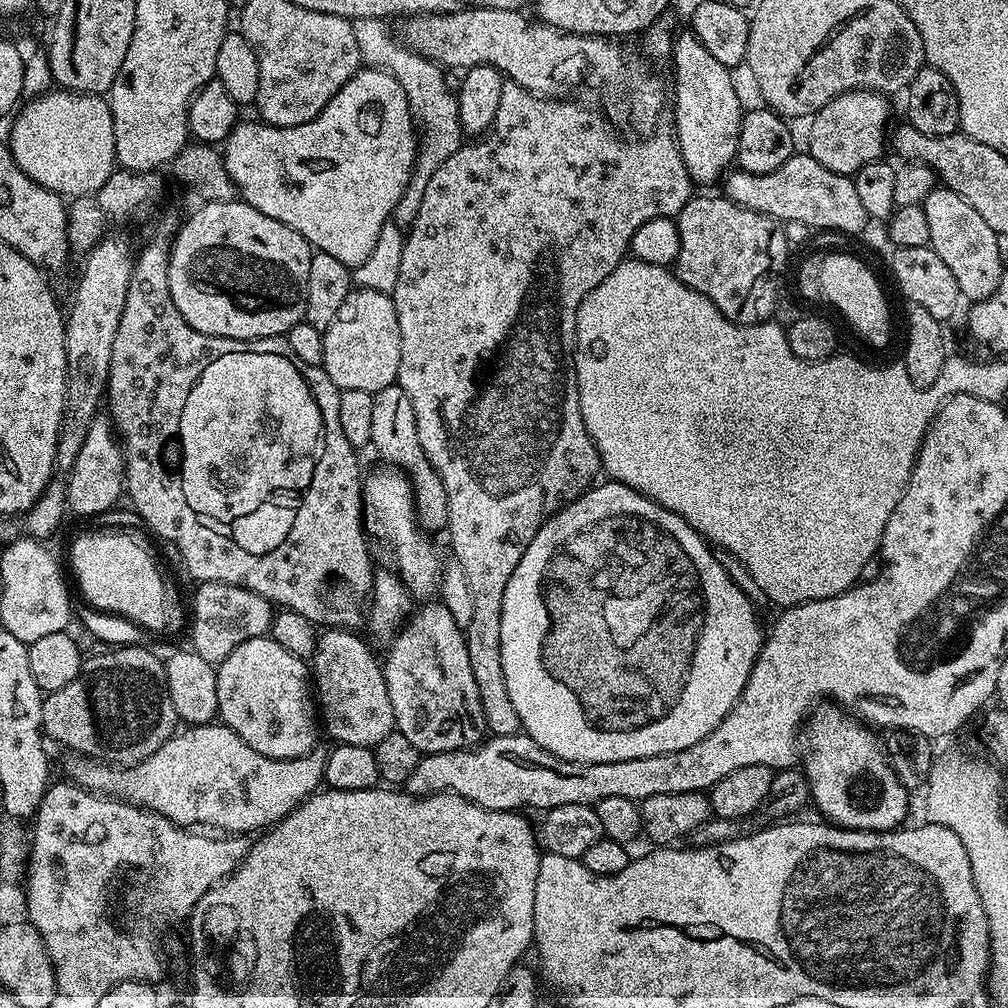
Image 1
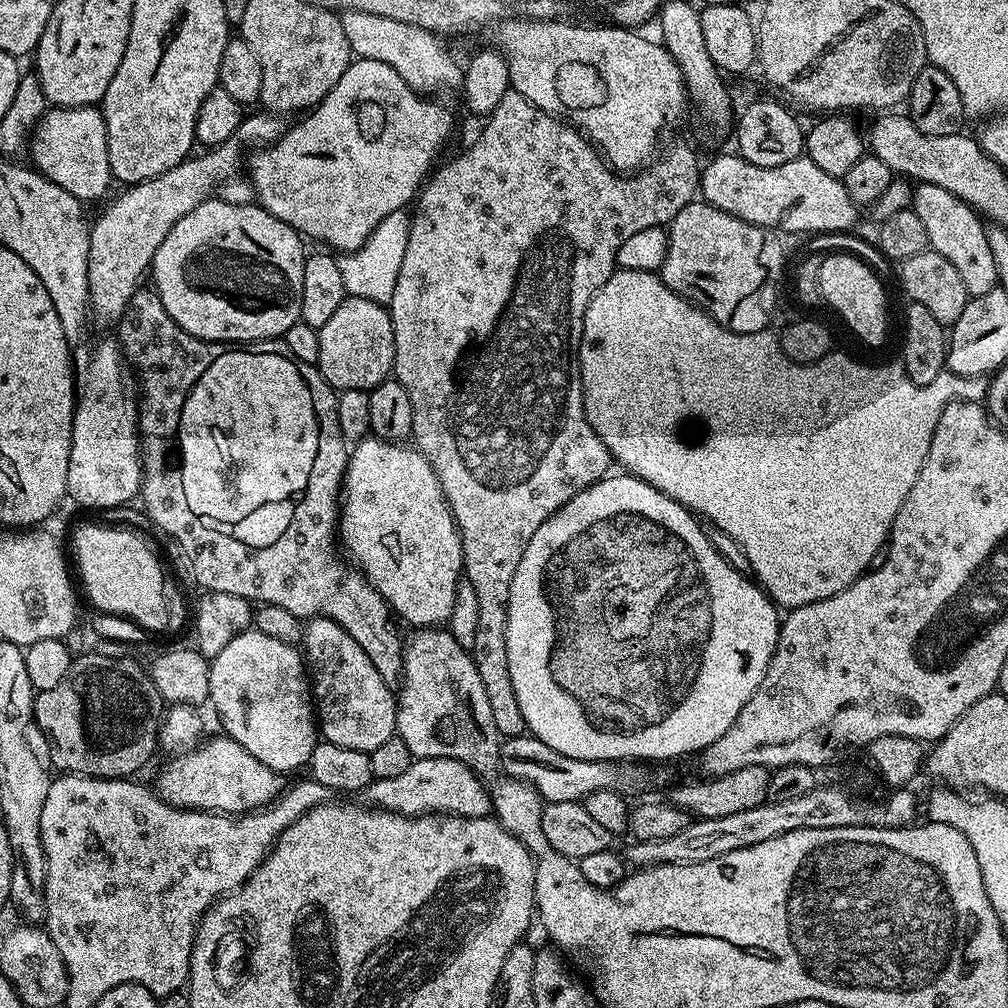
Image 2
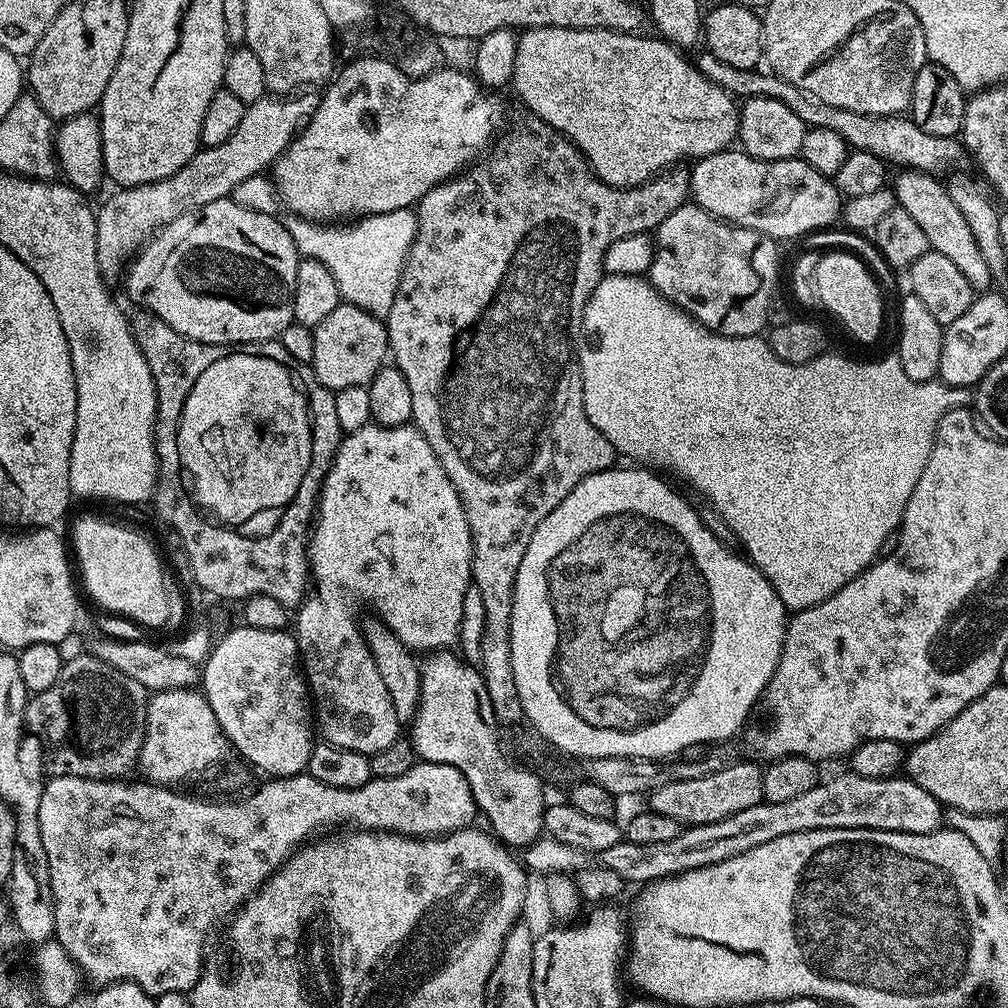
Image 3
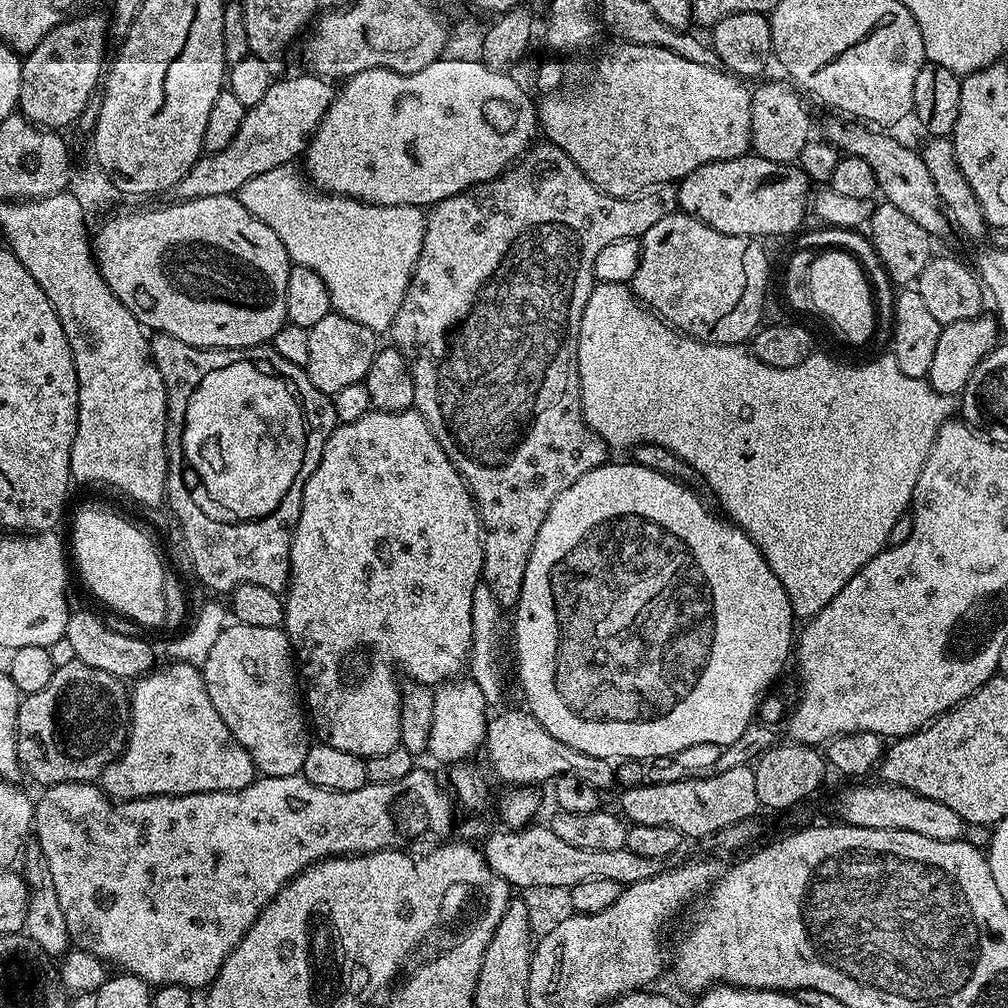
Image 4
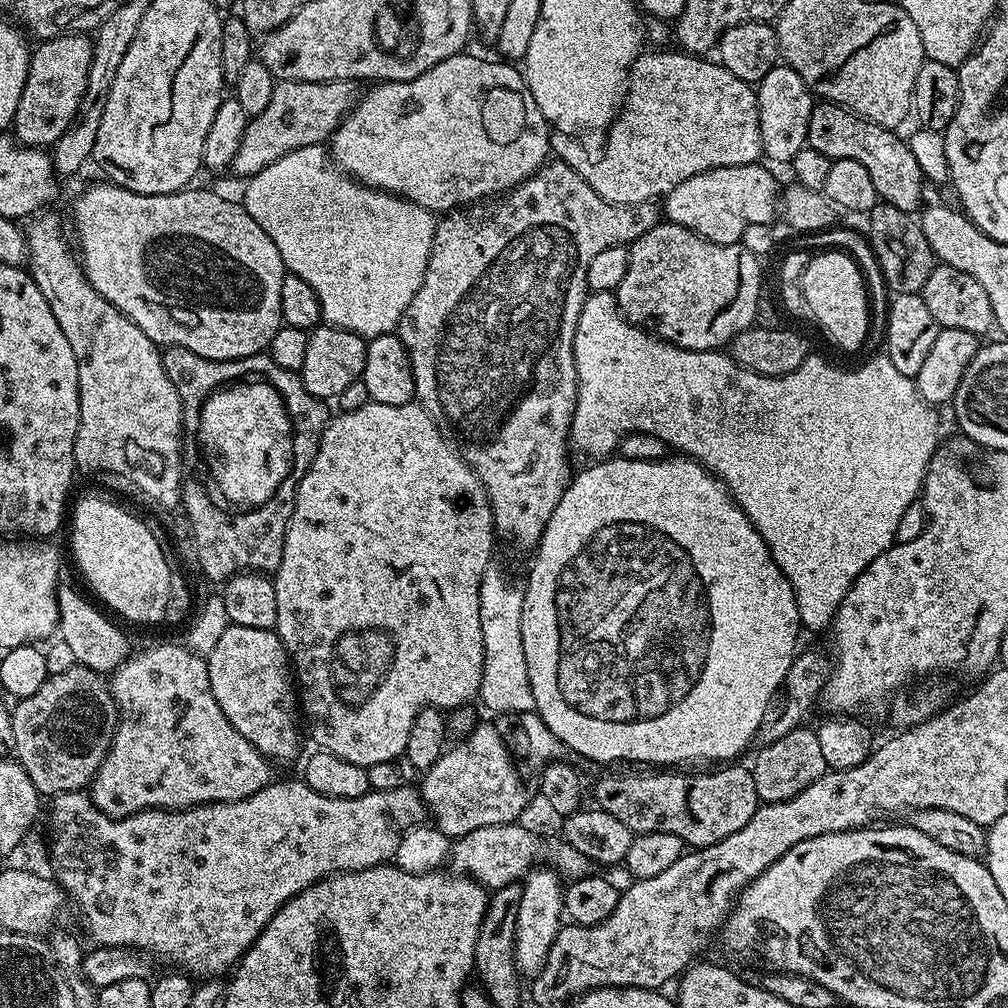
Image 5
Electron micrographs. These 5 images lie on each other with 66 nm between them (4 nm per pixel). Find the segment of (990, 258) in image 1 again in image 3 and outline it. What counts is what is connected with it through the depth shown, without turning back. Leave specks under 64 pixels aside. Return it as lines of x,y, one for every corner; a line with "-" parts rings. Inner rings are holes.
906,168
897,171
896,203
910,218
914,218
915,224
922,229
922,234
926,234
928,247
933,252
950,258
954,266
958,266
959,272
966,277
966,282
970,282
973,290
984,290
993,283
990,274
990,266
982,259
982,250
978,250
978,242
974,242
974,234
970,234
970,226
966,223
966,218
962,218
962,212
958,206
950,199
947,187
940,184
935,175
931,172
918,172
915,168

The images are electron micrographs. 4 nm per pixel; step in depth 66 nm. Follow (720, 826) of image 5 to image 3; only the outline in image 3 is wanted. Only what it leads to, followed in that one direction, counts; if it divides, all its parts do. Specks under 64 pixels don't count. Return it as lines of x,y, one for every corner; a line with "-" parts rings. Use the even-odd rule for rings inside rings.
732,764
729,768
720,768
705,776
692,776
689,780
672,778
650,792
647,807
658,814
666,814
666,818
674,818
681,826
722,822
722,818
730,818
730,814
738,814
738,810
761,804
764,800
763,777
764,768
761,765

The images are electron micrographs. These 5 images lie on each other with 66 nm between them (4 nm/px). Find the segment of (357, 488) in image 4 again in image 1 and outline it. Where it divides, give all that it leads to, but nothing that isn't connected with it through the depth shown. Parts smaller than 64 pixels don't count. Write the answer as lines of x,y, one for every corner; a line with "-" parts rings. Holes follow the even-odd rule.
380,467
384,468
374,469
362,480
363,507
372,508
372,512
365,511
362,516
367,535
373,541
384,540
393,562
396,563
395,571
408,585
408,593
413,598
435,597
440,587
442,559
440,560
435,546
432,545
433,537
416,521
416,503
412,497
412,484
399,468
-
338,628
321,631
316,642
316,652
310,661
310,676
314,681
314,699
318,705
318,716
322,721
323,731
325,728
333,736
336,744
373,749
394,731
396,719
394,706
390,706
390,694
386,694
384,669
378,663
378,656
376,660
375,654
371,652
373,649
367,643
364,645
356,636
359,635

